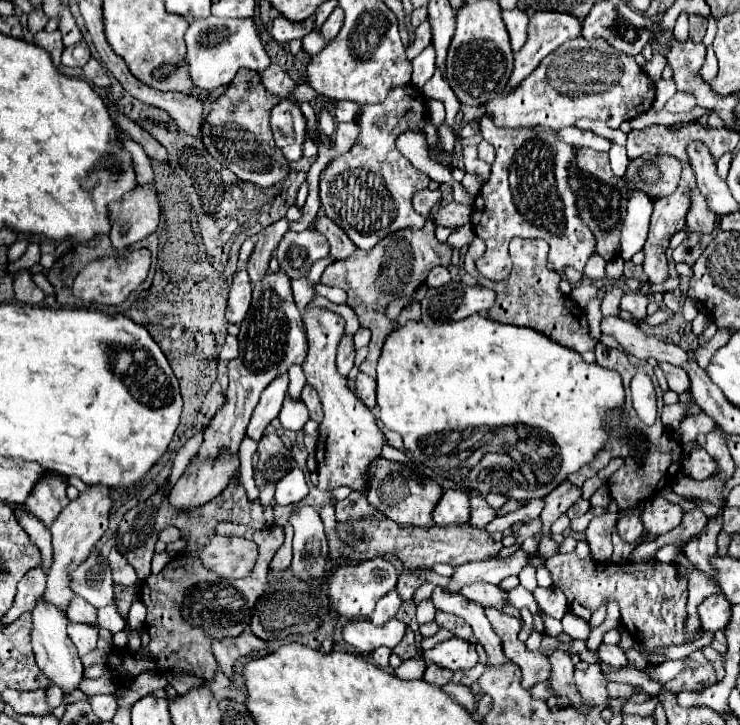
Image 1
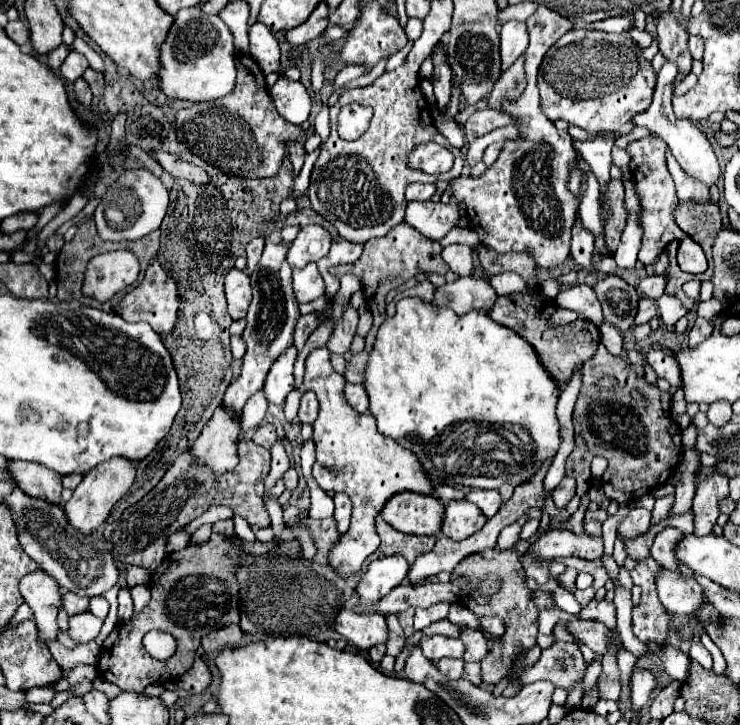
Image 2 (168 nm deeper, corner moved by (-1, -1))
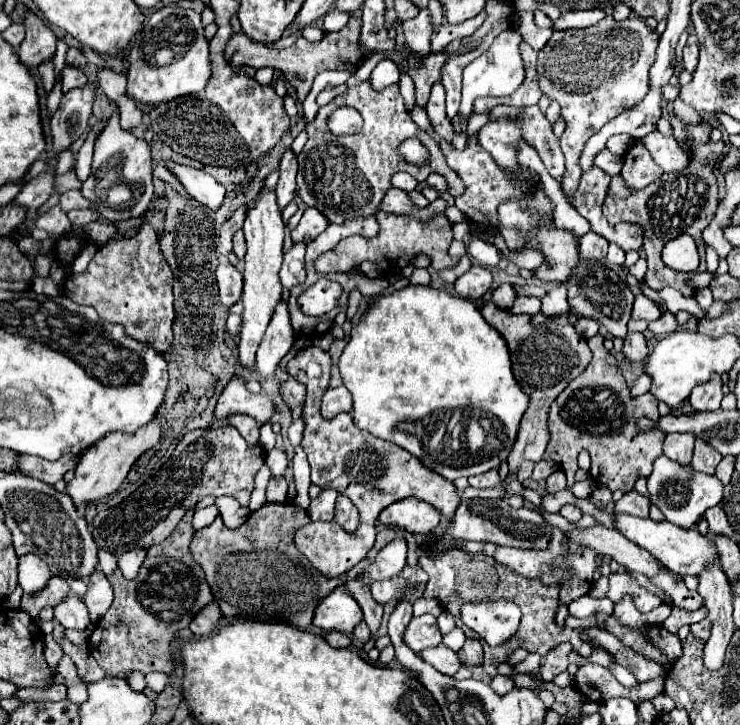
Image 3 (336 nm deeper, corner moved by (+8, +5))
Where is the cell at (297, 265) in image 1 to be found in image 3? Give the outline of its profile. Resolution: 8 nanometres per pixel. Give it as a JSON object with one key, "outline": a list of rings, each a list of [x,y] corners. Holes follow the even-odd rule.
{"outline":[[[307,207],[303,217],[301,217],[301,223],[291,231],[293,243],[309,243],[309,241],[313,241],[321,231],[325,231],[327,225],[329,225],[329,221],[325,219],[325,215],[321,215],[319,209]]]}

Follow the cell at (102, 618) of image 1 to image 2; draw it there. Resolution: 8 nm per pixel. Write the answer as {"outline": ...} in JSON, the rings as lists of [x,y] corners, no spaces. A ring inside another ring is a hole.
{"outline":[[[92,597],[90,599],[90,613],[92,615],[96,615],[100,619],[106,619],[108,609],[110,609],[110,605],[108,605],[108,601],[104,597]]]}

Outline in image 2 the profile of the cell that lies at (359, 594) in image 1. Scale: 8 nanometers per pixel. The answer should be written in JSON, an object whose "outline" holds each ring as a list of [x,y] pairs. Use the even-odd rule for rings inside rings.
{"outline":[[[382,557],[368,565],[368,571],[356,585],[358,603],[362,607],[370,607],[378,603],[382,597],[390,593],[390,589],[398,587],[408,573],[408,563],[404,557]]]}

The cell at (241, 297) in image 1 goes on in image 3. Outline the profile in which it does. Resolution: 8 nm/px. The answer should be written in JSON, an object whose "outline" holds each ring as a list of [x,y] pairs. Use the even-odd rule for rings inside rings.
{"outline":[[[231,263],[219,265],[217,271],[217,289],[219,289],[219,299],[225,307],[231,307],[241,299],[241,289],[243,289],[243,275],[237,267]]]}

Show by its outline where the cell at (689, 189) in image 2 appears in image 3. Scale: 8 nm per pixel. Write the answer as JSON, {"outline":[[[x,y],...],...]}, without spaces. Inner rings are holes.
{"outline":[[[655,129],[653,133],[641,137],[641,143],[653,155],[655,163],[667,173],[683,171],[689,165],[689,157],[685,157],[685,153],[679,149],[677,141],[671,135],[663,135]]]}

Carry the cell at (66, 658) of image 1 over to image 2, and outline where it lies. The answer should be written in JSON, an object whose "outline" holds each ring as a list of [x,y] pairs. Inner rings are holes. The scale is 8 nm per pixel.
{"outline":[[[34,571],[20,581],[20,589],[22,589],[20,593],[24,601],[30,605],[34,613],[38,641],[42,645],[48,645],[48,641],[56,641],[60,633],[60,627],[56,621],[58,607],[60,607],[58,583],[44,571]]]}

